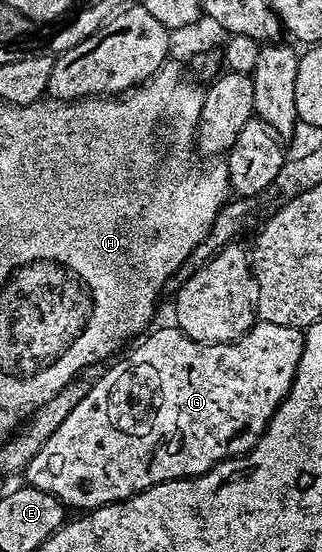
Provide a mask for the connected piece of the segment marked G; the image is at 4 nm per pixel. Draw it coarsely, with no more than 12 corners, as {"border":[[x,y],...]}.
{"border":[[154,328],[25,468],[70,510],[248,453],[305,334]]}

